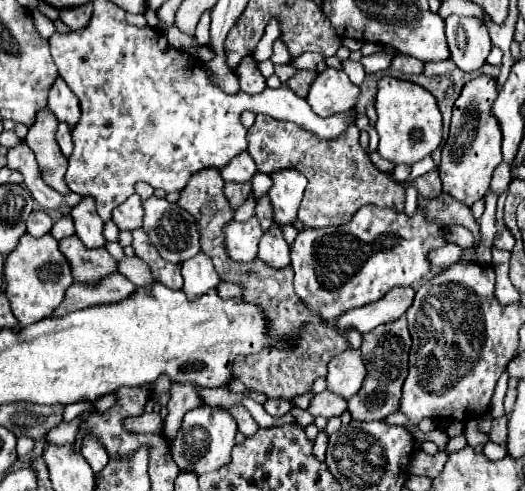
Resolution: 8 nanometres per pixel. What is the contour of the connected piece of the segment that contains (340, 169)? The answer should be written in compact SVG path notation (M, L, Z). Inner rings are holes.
M258 115L254 125L248 129L248 153L262 173L282 167L294 167L306 175L306 203L300 203L298 209L298 219L306 227L342 225L350 221L358 207L368 203L402 211L404 187L374 167L368 153L360 147L358 135L358 127L350 127L350 131L342 135L342 139L334 139L334 143L322 143L322 139L310 135L310 131L294 123Z

